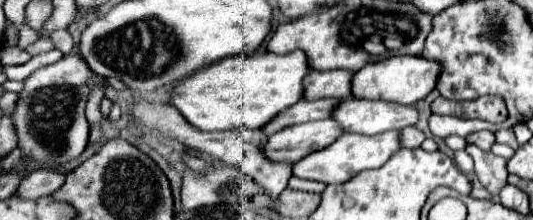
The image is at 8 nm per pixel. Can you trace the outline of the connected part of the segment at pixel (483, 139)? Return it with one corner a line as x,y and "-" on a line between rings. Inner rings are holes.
482,130
482,132
474,132
474,134
466,136
466,140
468,140
470,144
476,144
480,150
488,152
488,150
490,150
490,146
494,144
494,134
492,134
492,132
488,132
488,130

